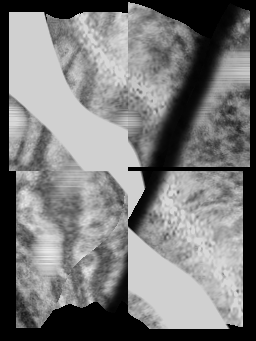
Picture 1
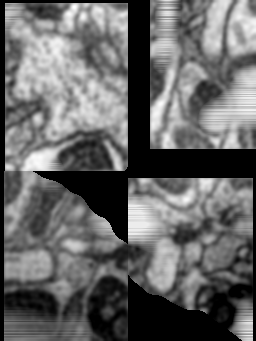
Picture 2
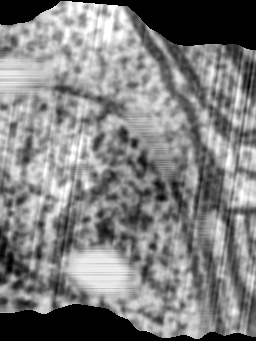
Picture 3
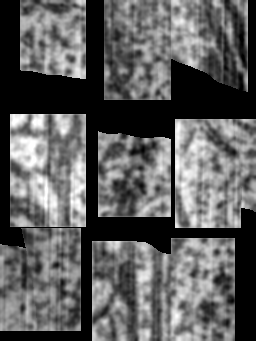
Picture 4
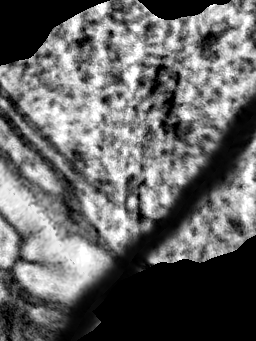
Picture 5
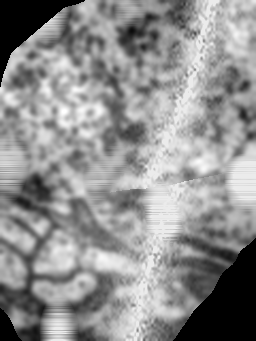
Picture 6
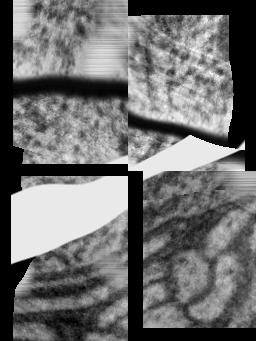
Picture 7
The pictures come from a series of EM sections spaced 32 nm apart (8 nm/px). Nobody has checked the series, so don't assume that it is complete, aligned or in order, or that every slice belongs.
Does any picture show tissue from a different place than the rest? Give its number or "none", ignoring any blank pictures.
2

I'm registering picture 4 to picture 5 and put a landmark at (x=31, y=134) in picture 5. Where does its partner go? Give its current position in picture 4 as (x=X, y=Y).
(x=165, y=336)

